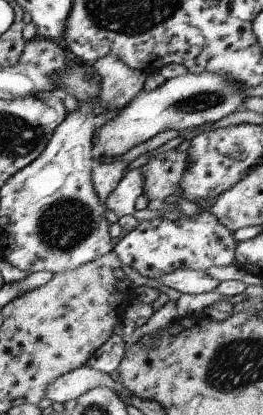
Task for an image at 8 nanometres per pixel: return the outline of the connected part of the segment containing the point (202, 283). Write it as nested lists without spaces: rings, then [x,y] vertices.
[[[175,269],[173,272],[162,275],[158,282],[172,290],[178,290],[182,294],[202,294],[210,292],[218,286],[218,281],[210,278],[205,271],[192,269]]]

